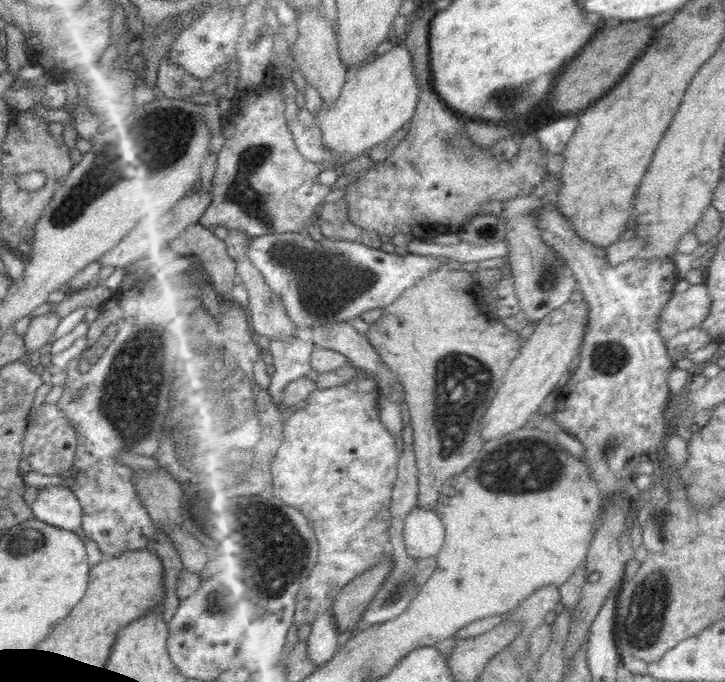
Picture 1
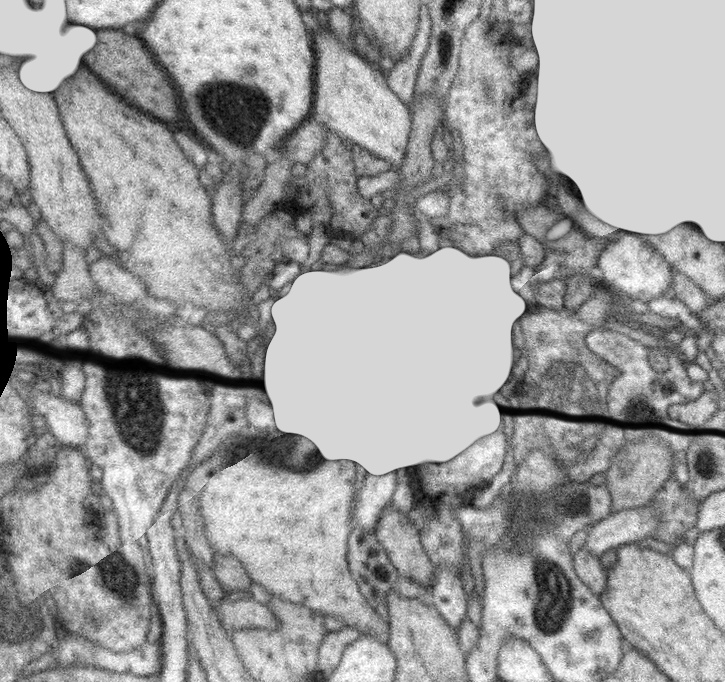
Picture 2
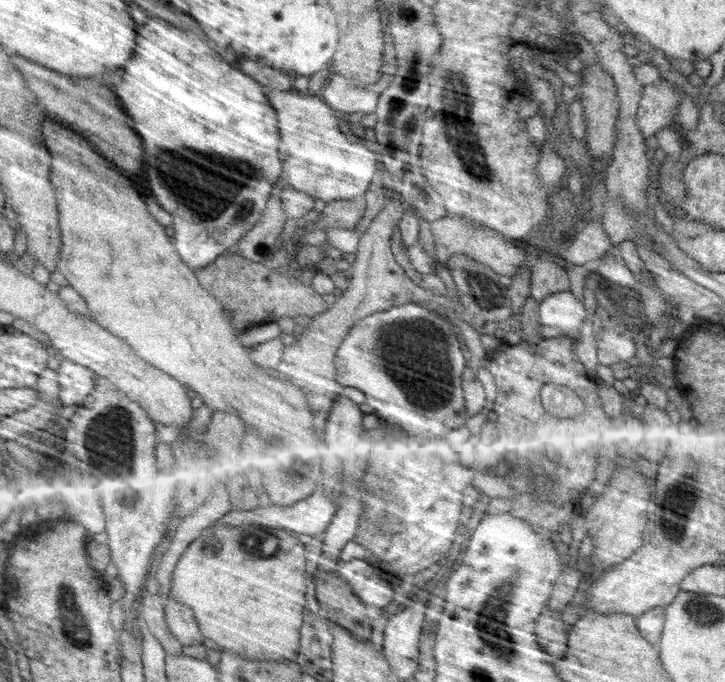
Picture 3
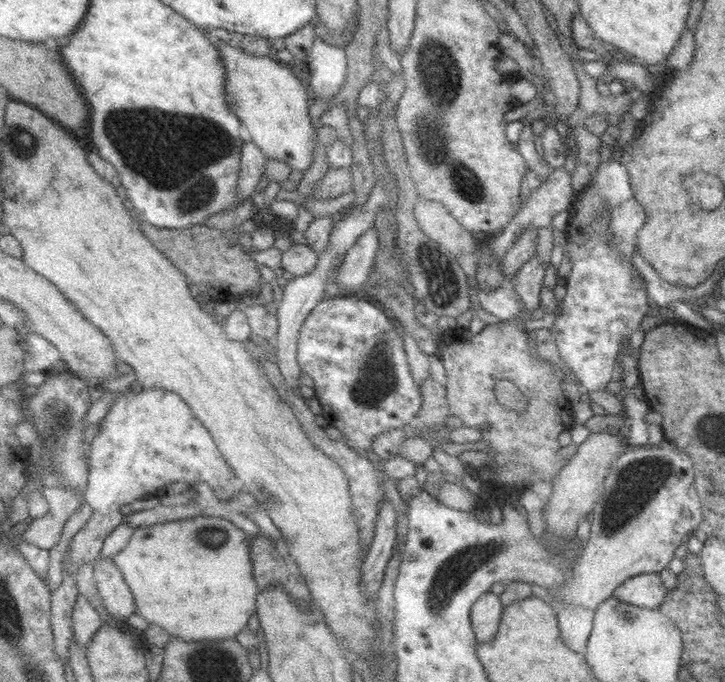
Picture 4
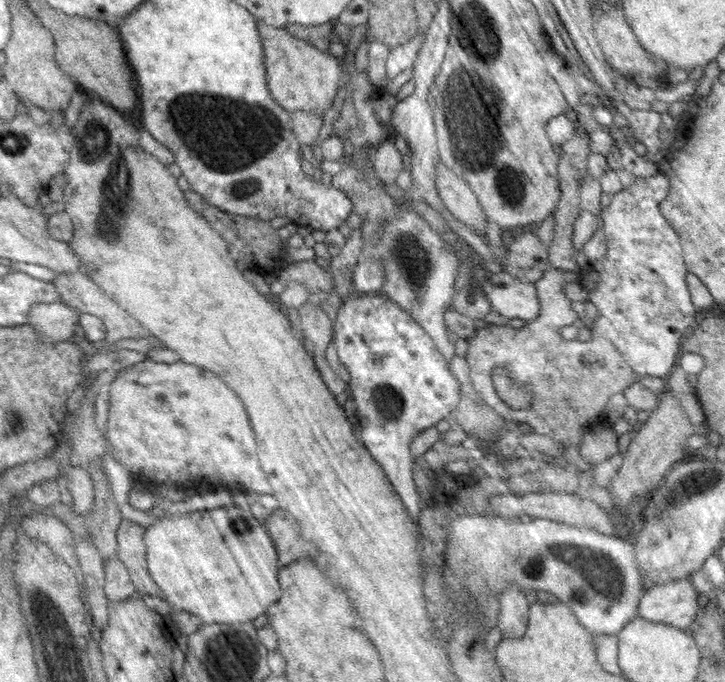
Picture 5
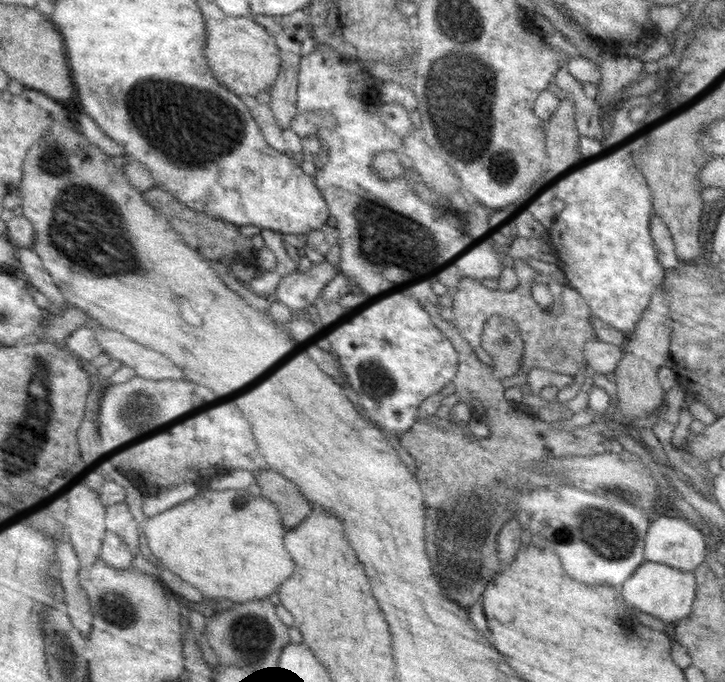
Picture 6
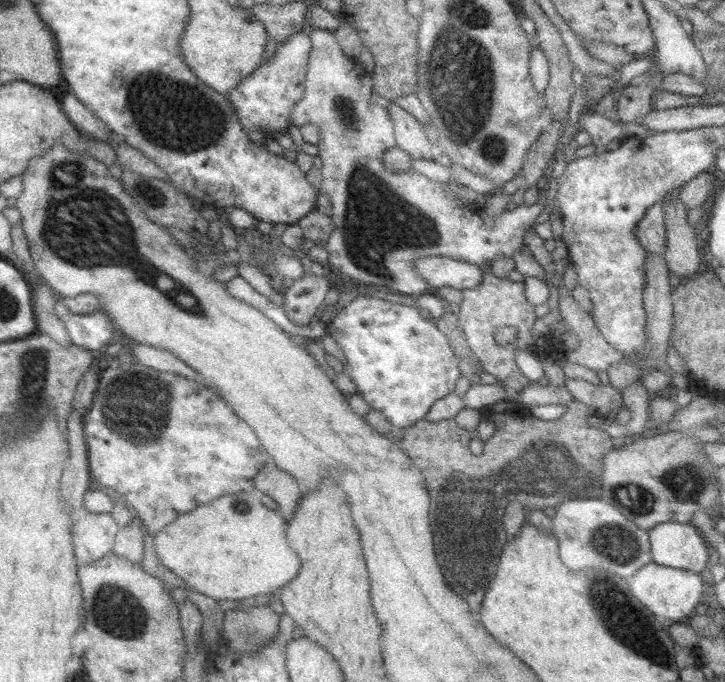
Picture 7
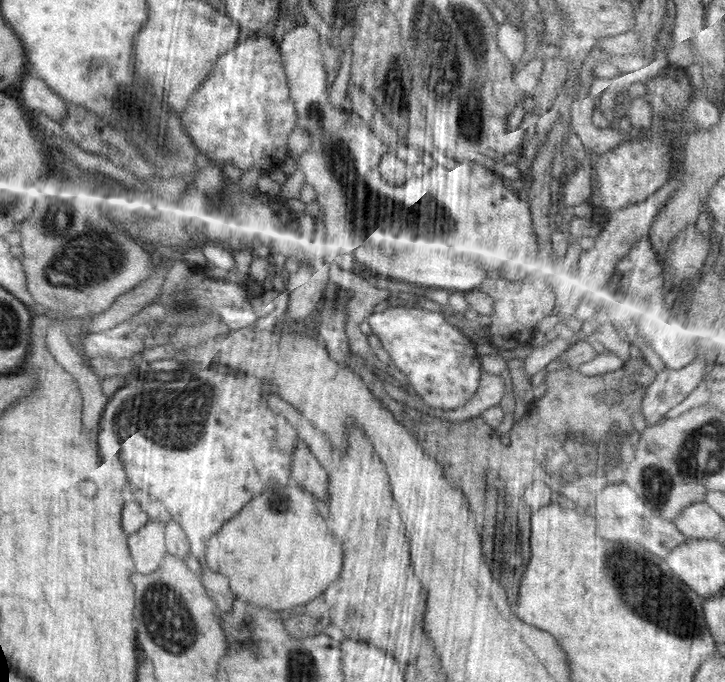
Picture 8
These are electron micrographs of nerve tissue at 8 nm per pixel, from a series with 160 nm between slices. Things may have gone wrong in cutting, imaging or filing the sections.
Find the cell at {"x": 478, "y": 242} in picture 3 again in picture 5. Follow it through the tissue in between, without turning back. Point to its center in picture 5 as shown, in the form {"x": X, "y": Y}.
{"x": 463, "y": 205}

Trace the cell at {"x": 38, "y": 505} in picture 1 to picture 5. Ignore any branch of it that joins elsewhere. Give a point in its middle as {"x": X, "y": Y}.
{"x": 674, "y": 604}

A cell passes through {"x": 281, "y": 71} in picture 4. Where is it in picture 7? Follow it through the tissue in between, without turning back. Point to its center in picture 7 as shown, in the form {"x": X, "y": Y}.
{"x": 221, "y": 44}

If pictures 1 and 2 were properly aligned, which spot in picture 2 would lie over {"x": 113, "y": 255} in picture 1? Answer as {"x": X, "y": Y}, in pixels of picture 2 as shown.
{"x": 672, "y": 288}

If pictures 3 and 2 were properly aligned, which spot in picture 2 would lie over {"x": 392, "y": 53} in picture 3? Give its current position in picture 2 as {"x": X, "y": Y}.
{"x": 421, "y": 0}

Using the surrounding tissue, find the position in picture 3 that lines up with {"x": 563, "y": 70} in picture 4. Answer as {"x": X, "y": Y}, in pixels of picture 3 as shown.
{"x": 593, "y": 55}

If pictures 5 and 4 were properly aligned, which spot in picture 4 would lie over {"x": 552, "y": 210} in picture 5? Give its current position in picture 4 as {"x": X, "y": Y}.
{"x": 513, "y": 206}

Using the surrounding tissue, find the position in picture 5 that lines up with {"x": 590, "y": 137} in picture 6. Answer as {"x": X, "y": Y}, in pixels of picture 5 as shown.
{"x": 602, "y": 163}

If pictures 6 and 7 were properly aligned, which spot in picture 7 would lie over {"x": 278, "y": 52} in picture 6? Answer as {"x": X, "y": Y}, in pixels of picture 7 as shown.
{"x": 276, "y": 49}

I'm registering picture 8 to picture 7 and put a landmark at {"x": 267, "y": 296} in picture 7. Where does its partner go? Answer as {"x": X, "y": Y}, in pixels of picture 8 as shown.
{"x": 302, "y": 305}

